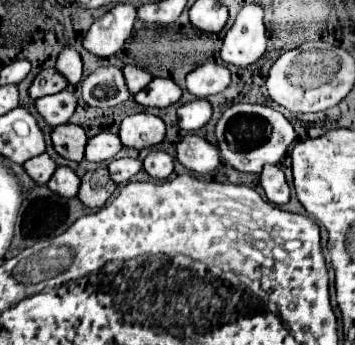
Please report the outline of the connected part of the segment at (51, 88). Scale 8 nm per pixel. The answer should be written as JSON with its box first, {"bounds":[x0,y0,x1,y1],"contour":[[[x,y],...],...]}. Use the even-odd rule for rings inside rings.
{"bounds":[29,69,67,101],"contour":[[[43,69],[31,83],[29,87],[29,97],[35,101],[35,99],[41,99],[45,95],[53,95],[53,93],[59,93],[67,87],[67,81],[65,77],[61,77],[55,69]]]}

